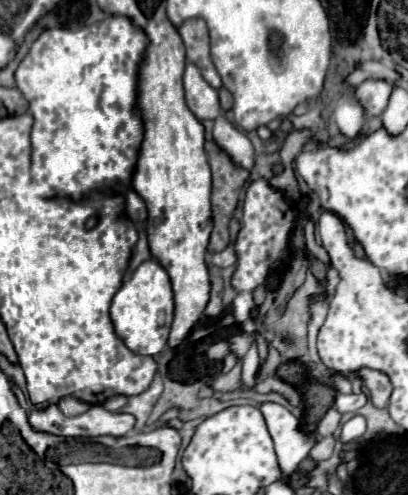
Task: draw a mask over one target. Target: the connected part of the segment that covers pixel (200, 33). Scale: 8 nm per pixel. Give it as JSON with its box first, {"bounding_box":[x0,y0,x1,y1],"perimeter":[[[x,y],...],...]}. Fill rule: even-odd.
{"bounding_box":[180,18,222,90],"perimeter":[[[198,18],[188,20],[180,28],[180,36],[186,46],[186,58],[200,68],[202,76],[206,78],[206,82],[210,86],[214,86],[214,90],[220,90],[222,80],[220,80],[220,76],[212,64],[212,58],[210,58],[210,38],[208,38],[206,22],[198,20]]]}

